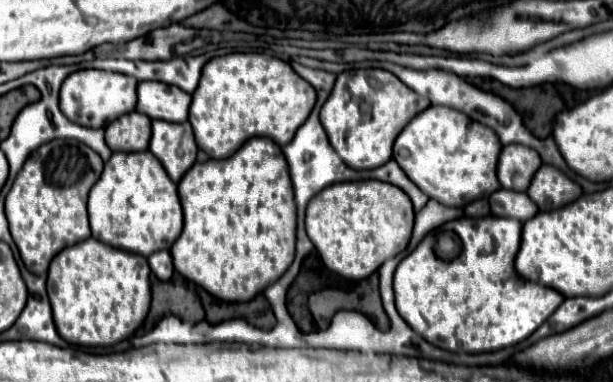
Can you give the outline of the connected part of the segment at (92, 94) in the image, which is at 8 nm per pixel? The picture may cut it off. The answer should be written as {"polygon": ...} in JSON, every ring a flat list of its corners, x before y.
{"polygon":[[99,69,75,71,61,85,61,111,73,123,85,127,105,127,119,115,125,115,131,109,135,109,135,87,137,81,123,73,111,73]]}

